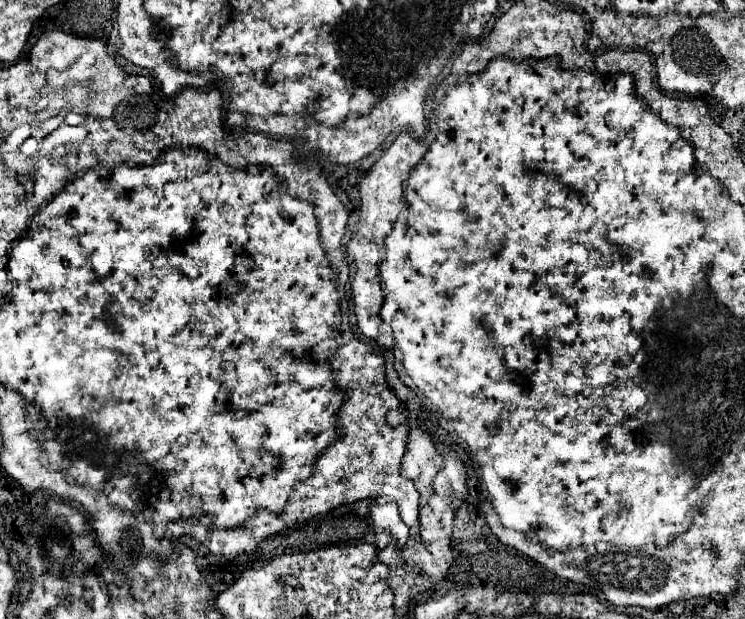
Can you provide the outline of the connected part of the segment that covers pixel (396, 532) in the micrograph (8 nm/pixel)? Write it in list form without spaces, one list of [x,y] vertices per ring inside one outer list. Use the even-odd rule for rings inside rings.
[[[375,502],[371,504],[371,518],[373,518],[373,526],[375,526],[375,534],[387,532],[393,540],[395,546],[402,548],[409,538],[409,528],[405,526],[405,522],[401,520],[399,512],[397,512],[397,504],[389,502],[383,506],[377,506]]]

